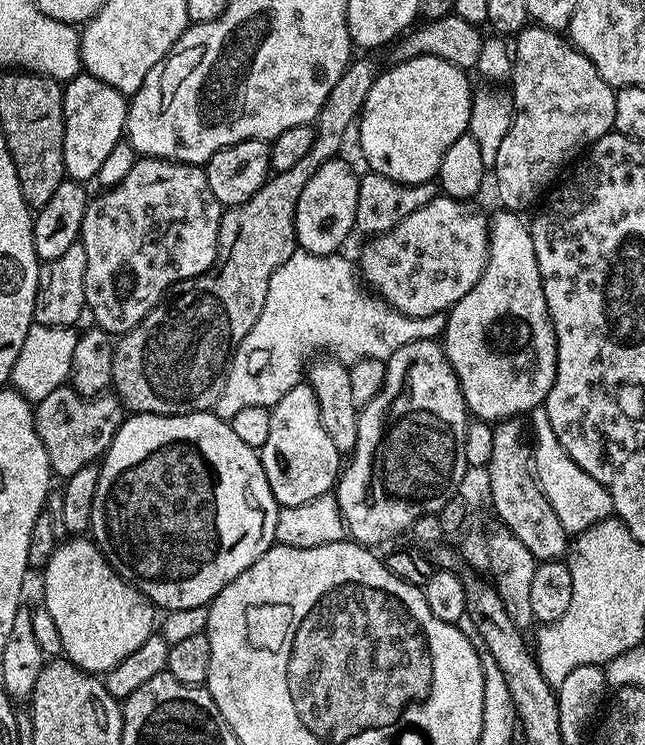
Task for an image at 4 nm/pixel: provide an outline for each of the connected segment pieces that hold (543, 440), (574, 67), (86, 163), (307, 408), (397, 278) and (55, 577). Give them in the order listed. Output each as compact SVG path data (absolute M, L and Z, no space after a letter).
M544 407L532 409L530 413L530 432L534 439L532 445L532 466L534 475L542 494L554 508L554 514L558 514L558 522L570 534L579 534L586 529L609 519L613 515L612 499L605 488L597 480L590 478L566 450L562 450L562 442L558 442L558 434L554 434L554 426L550 426L550 414L546 414Z
M525 26L522 31L516 33L514 37L514 59L512 61L512 74L510 77L510 85L511 84L512 88L510 87L510 95L512 98L513 111L512 125L506 134L506 138L502 138L502 146L498 146L498 158L494 165L494 171L496 171L496 192L500 195L501 202L504 203L501 205L509 212L523 213L525 211L524 208L530 207L536 199L539 201L541 197L557 183L561 173L563 173L565 169L581 155L581 153L591 148L595 140L602 138L606 133L613 131L616 89L606 82L606 78L602 78L602 74L598 74L598 70L594 70L594 62L590 62L590 58L586 58L586 54L579 52L579 50L574 47L571 40L565 38L561 33L551 32L549 28L542 28L539 26Z
M81 74L73 80L67 81L63 85L63 89L64 170L67 179L92 182L95 181L98 169L102 166L102 161L110 155L110 150L114 150L116 144L121 143L122 137L125 135L129 101L126 99L125 93L114 90L114 86L87 74Z
M306 382L282 394L282 398L271 408L270 435L266 437L266 446L258 451L262 470L266 470L266 482L270 482L270 490L281 508L302 506L302 502L310 502L310 498L329 495L342 471L342 454L334 442L330 442L330 434L326 434L326 426L322 426L322 414L318 414L318 398L314 398L314 390Z
M438 194L430 202L426 202L426 206L414 210L414 214L402 218L402 222L398 222L398 226L394 226L394 230L383 232L380 236L371 237L371 239L367 241L368 245L360 252L360 260L358 259L358 272L362 277L363 283L367 285L379 299L386 301L390 307L398 309L399 312L406 314L407 316L433 316L439 312L447 313L460 299L462 299L462 297L466 294L470 294L470 290L476 285L478 278L482 278L484 267L488 261L490 220L487 215L483 216L474 205L475 203L467 200L455 200L449 196Z
M68 538L57 543L50 562L42 570L42 606L58 625L63 655L84 672L103 674L154 635L158 612L135 584L127 584L117 574L114 565L100 553L95 539L84 539L88 538Z

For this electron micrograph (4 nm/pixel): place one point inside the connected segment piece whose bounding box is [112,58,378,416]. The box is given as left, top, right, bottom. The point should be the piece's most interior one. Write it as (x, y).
(175, 362)

